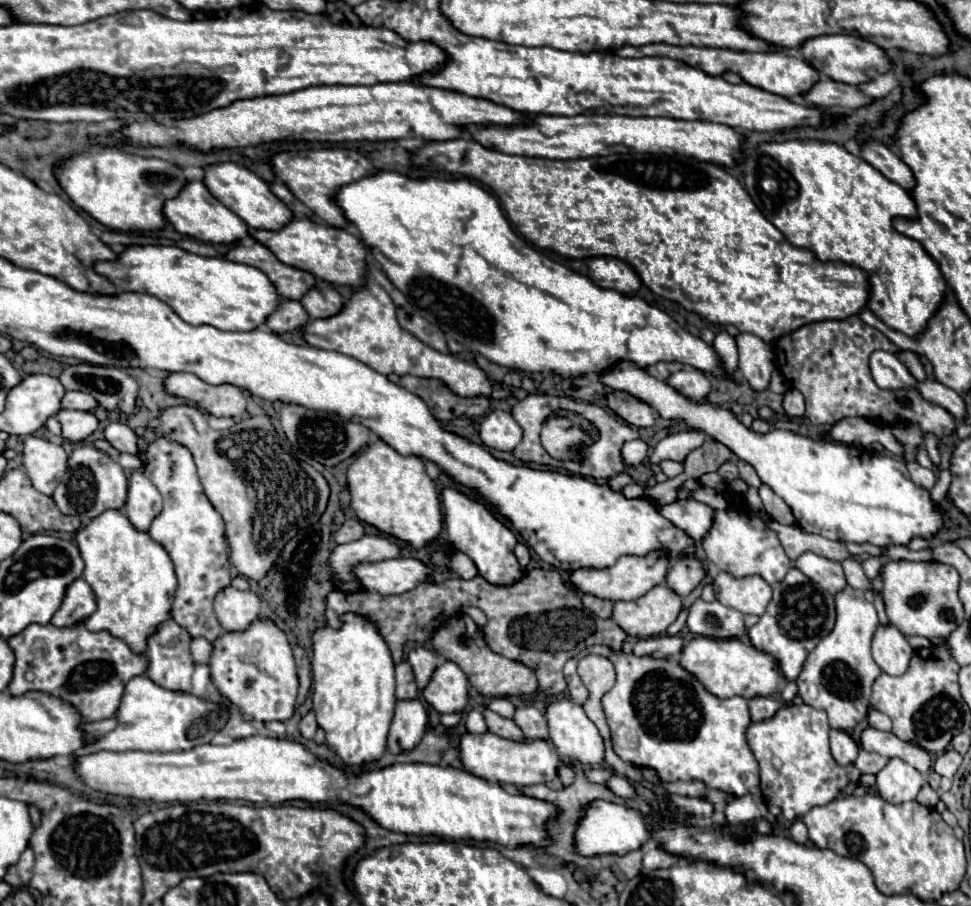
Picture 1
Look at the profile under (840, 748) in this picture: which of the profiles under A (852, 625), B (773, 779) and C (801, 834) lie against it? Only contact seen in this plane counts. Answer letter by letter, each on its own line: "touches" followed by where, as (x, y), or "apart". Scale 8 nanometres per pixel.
A: touches (841, 729)
B: touches (831, 752)
C: apart

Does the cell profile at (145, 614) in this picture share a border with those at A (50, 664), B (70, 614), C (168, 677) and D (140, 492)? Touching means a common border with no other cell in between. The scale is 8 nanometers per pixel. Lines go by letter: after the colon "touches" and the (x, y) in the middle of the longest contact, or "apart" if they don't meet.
A: touches (112, 635)
B: touches (95, 597)
C: touches (153, 632)
D: touches (131, 522)

